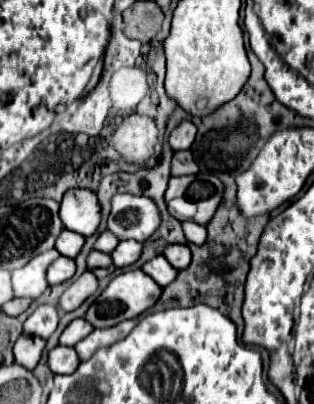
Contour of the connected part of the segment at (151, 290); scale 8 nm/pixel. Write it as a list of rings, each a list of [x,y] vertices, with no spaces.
[[[128,270],[118,274],[108,286],[106,290],[90,304],[84,320],[88,320],[94,328],[110,328],[120,324],[122,320],[130,320],[136,318],[138,314],[142,314],[144,310],[148,310],[150,306],[154,306],[154,302],[158,300],[162,288],[150,278],[146,276],[142,270]]]

